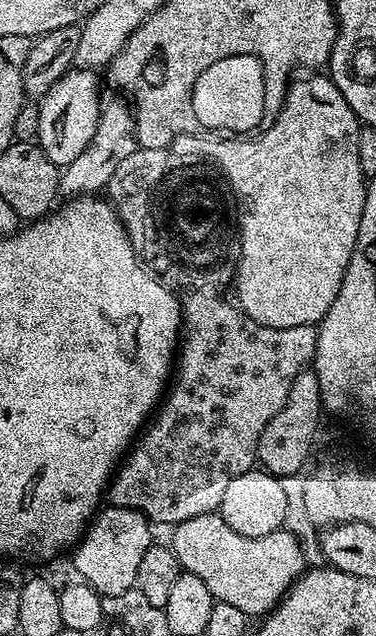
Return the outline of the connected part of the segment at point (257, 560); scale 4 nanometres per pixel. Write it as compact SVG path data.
M208 512L176 525L172 532L171 547L182 569L195 574L195 578L200 578L207 590L211 590L214 601L228 602L230 606L243 610L243 614L250 618L268 616L307 568L305 552L289 530L263 534L263 538L247 538L243 534L235 534L235 530L231 530L231 526L227 526L227 522L223 522L217 512Z

